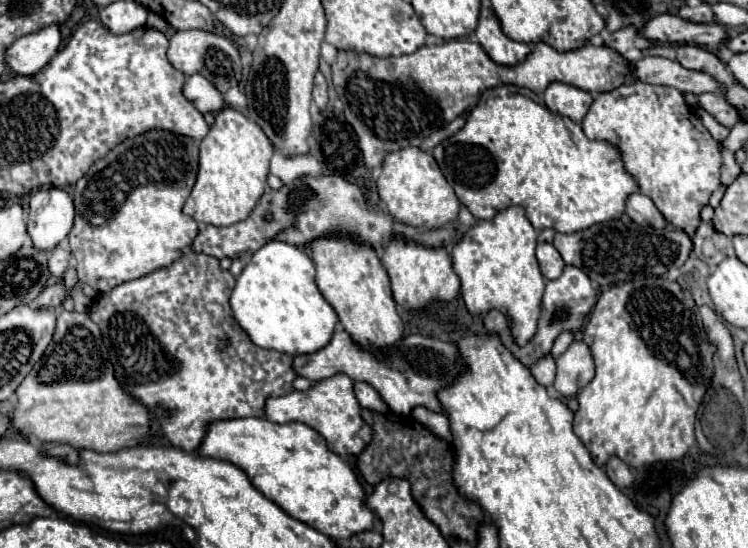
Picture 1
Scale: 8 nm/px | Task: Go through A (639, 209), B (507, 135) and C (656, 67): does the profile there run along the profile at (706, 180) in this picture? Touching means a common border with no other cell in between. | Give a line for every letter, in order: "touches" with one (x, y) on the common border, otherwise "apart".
A: touches (656, 207)
B: touches (618, 150)
C: touches (659, 85)

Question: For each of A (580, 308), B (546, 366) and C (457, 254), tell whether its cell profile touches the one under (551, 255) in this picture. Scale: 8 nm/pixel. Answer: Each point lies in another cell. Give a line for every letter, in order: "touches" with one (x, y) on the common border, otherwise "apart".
A: touches (558, 277)
B: apart
C: touches (538, 262)

